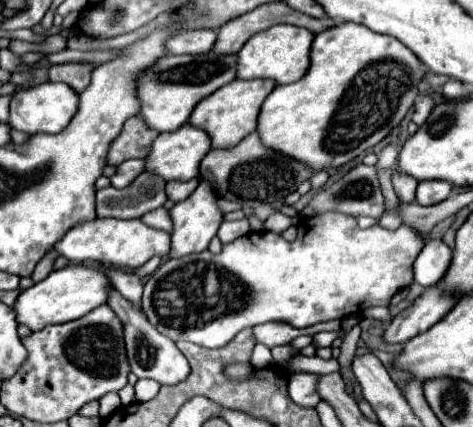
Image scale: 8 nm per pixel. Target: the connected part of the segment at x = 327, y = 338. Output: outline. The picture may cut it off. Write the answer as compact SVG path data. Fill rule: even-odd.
M341 331L339 333L317 333L317 335L313 335L313 345L315 347L331 347L331 343L337 339L337 335L341 335Z

